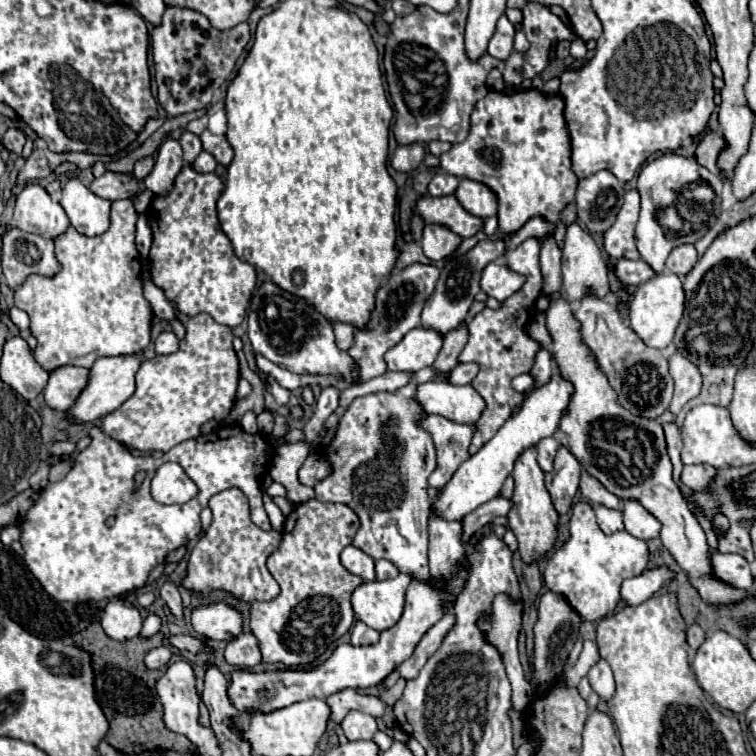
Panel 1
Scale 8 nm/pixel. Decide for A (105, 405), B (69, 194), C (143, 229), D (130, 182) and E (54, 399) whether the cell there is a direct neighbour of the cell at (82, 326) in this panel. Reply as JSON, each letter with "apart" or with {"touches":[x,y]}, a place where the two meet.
{"A":{"touches":[114,355]},"B":{"touches":[96,234]},"C":{"touches":[135,239]},"D":{"touches":[121,199]},"E":{"touches":[72,365]}}

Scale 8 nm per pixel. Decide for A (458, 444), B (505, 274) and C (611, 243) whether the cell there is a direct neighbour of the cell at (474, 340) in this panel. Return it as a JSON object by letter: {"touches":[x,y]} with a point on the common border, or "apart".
{"A":{"touches":[470,440]},"B":{"touches":[515,272]},"C":"apart"}

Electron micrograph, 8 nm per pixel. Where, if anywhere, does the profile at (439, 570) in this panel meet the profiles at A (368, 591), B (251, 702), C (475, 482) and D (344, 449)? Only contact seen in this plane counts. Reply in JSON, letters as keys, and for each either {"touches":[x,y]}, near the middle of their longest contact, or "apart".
{"A":"apart","B":{"touches":[451,573]},"C":{"touches":[445,518]},"D":{"touches":[428,545]}}

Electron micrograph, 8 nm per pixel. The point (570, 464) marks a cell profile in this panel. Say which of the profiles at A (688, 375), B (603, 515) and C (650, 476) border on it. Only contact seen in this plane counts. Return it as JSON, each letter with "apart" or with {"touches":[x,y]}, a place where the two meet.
{"A":"apart","B":"apart","C":{"touches":[573,455]}}

